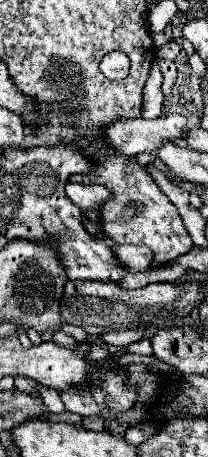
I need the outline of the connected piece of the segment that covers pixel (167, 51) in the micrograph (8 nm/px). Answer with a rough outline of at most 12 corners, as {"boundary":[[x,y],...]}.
{"boundary":[[172,42],[156,50],[158,58],[174,60],[180,52],[180,46]]}

